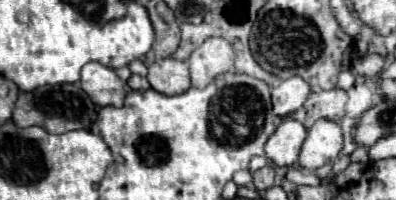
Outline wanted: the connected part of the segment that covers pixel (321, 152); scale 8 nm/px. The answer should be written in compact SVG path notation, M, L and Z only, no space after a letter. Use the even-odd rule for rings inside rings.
M318 120L300 148L300 168L316 170L328 162L334 162L342 150L342 130L336 122Z

